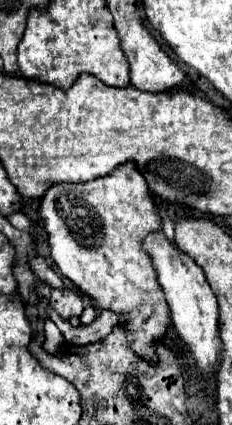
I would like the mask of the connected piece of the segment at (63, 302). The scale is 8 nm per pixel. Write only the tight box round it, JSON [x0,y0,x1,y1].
[48,288,84,320]

